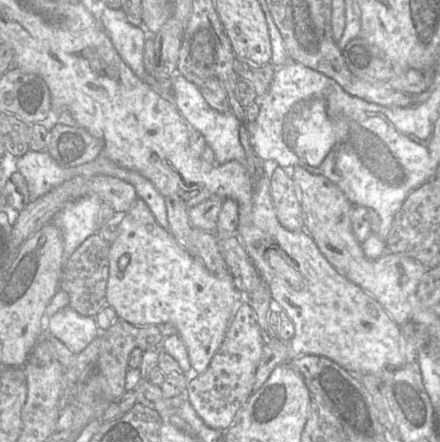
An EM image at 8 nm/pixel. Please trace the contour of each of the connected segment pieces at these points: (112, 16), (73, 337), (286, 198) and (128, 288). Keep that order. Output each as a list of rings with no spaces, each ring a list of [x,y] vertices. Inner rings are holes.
[[[104,7],[100,12],[99,21],[121,57],[133,73],[149,87],[157,84],[152,74],[144,69],[144,33],[140,26],[130,24],[121,8]]]
[[[66,306],[49,318],[47,332],[43,330],[42,335],[56,337],[77,355],[100,333],[94,317],[82,316]]]
[[[277,166],[270,177],[270,195],[280,224],[289,231],[305,231],[304,218],[290,170]]]
[[[140,198],[133,203],[118,227],[118,237],[110,244],[109,276],[106,288],[106,303],[112,307],[118,318],[131,325],[173,325],[183,340],[191,367],[203,373],[213,355],[220,347],[231,320],[244,295],[235,287],[232,276],[213,276],[195,256],[184,250],[170,231],[162,228],[147,204]]]

